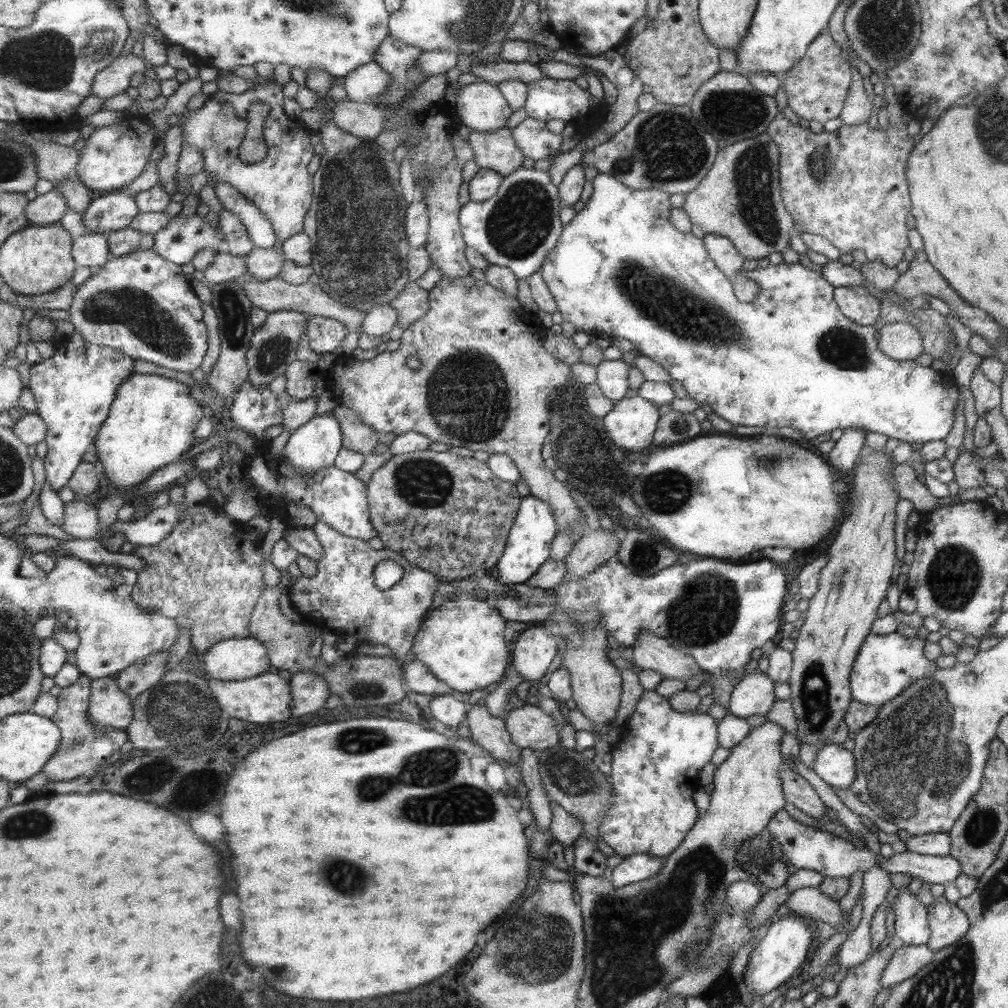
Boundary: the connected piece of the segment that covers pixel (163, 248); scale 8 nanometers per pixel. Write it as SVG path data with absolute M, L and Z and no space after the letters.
M196 213L173 220L171 226L160 230L154 235L154 239L155 244L153 249L157 251L157 254L168 259L169 262L177 263L179 266L190 262L201 249L210 248L217 253L222 251L224 244L224 236L221 229L219 227L213 228L213 226L209 226L207 220L204 217L197 216Z

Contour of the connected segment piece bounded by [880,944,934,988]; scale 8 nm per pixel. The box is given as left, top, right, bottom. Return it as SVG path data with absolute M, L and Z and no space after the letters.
M897 944L881 975L880 985L887 988L911 978L932 961L933 953L934 951L926 944L917 946Z

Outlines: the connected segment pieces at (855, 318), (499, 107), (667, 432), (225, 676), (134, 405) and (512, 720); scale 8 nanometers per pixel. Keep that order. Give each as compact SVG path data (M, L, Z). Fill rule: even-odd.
M859 285L834 288L833 297L841 314L861 326L873 325L880 314L879 300L869 296Z
M473 82L463 86L453 104L460 124L479 134L489 134L505 126L513 110L497 86Z
M671 409L671 411L661 416L657 423L653 444L665 448L665 446L673 446L673 444L693 440L701 432L699 423L692 413L681 413Z
M251 637L217 642L197 660L203 674L225 682L253 678L269 668L267 647Z
M160 371L156 373L133 373L123 385L120 386L118 390L118 395L116 401L112 404L112 411L110 412L109 418L105 420L104 424L101 425L100 432L97 433L96 436L96 454L98 455L98 460L102 463L104 474L106 474L106 478L108 482L116 486L117 491L135 491L138 487L145 484L147 480L153 476L153 473L168 464L173 464L174 462L183 460L183 456L185 456L185 450L189 450L191 448L191 444L193 442L193 430L195 430L195 426L197 426L197 422L199 422L199 418L203 416L203 410L201 410L201 406L193 400L193 398L189 398L187 394L185 394L185 384L178 382L177 380L166 378L165 375Z
M525 701L523 706L511 709L504 723L512 742L521 749L545 750L560 744L554 718L537 705Z

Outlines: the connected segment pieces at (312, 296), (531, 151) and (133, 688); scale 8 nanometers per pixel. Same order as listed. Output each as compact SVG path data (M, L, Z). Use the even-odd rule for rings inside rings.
M244 275L238 282L238 286L244 292L244 295L250 300L255 308L259 307L267 313L275 311L293 311L303 313L307 316L322 316L338 320L347 330L347 332L360 332L360 320L365 312L355 311L347 308L335 300L331 300L318 285L312 283L303 283L292 285L282 281L278 276L270 278L268 281L260 281L255 277Z
M527 117L511 132L525 158L536 161L559 153L561 134L549 132L542 121Z
M164 650L119 672L116 680L120 684L121 691L125 691L125 694L136 699L140 694L157 686L164 674L170 670L168 668L169 659L170 650Z

